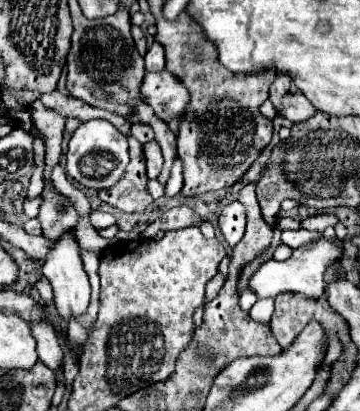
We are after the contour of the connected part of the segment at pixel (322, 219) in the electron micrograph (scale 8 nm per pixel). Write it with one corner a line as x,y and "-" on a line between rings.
320,211
320,213
316,213
316,215
310,215
310,217
302,219
300,223
302,223
302,227
304,227
304,229
308,229
308,231
324,233
324,229
326,229
326,227
330,227
330,225
336,225
336,223
338,223
338,217
336,217
334,213

